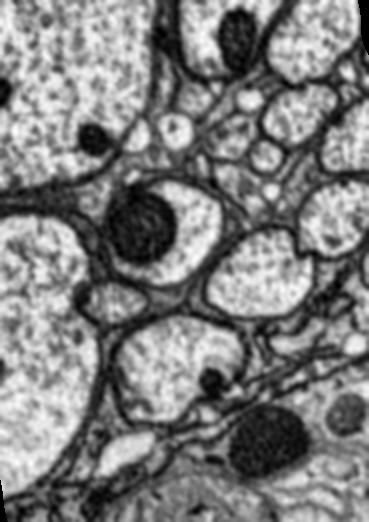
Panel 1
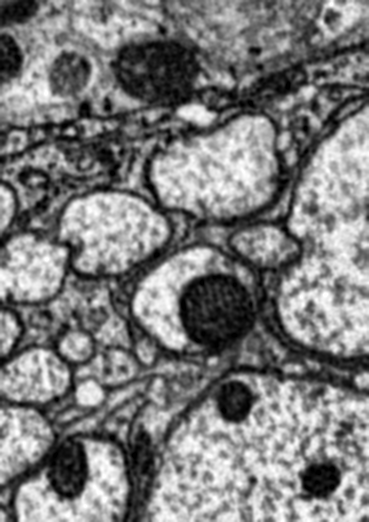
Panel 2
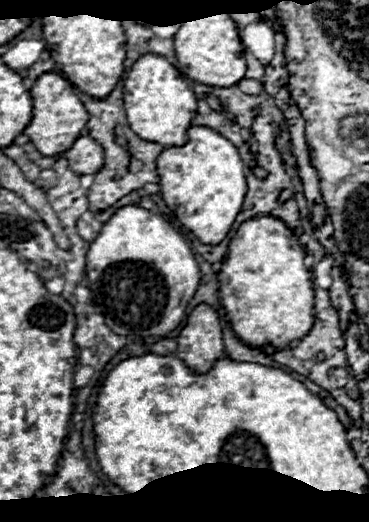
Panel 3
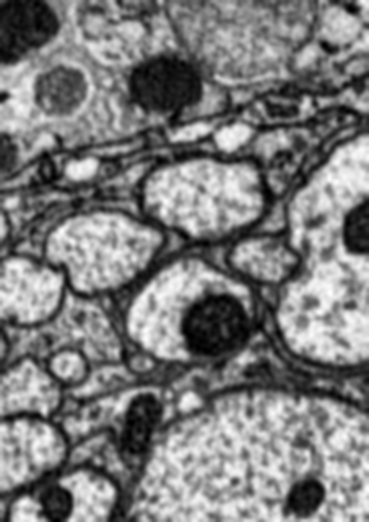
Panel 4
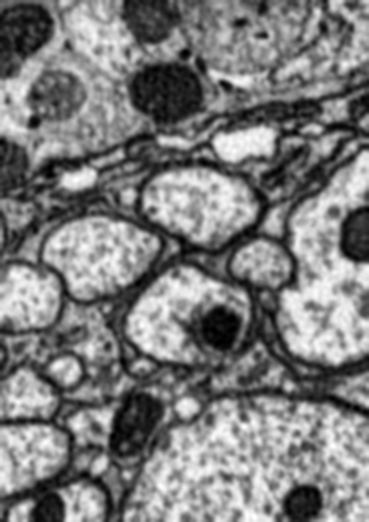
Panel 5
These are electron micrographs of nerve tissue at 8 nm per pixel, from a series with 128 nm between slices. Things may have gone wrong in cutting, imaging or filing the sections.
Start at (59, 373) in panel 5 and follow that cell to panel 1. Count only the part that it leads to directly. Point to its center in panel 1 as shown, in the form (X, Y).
(265, 156)

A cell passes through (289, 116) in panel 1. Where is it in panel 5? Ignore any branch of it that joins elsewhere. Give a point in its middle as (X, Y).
(24, 396)

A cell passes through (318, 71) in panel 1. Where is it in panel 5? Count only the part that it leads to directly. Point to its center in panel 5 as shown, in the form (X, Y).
(12, 459)

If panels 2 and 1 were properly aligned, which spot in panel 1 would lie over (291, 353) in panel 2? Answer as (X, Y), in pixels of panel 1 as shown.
(57, 202)

